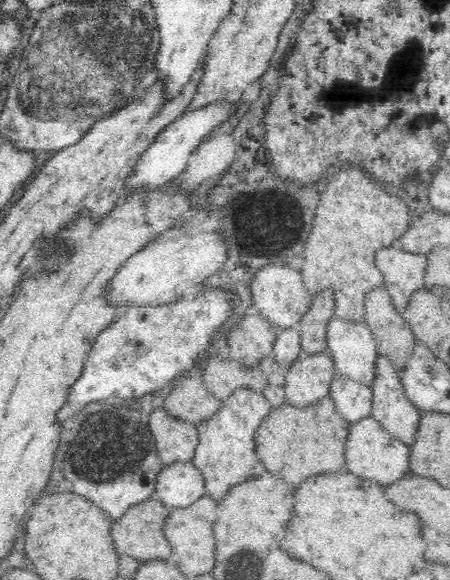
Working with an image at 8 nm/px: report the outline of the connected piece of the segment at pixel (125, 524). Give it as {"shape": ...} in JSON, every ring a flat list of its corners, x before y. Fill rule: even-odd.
{"shape":[[155,497,132,504,119,518,112,519,110,524,110,533,117,553,134,557,140,562,173,559,169,542,163,534,163,525,169,514,170,508]]}

